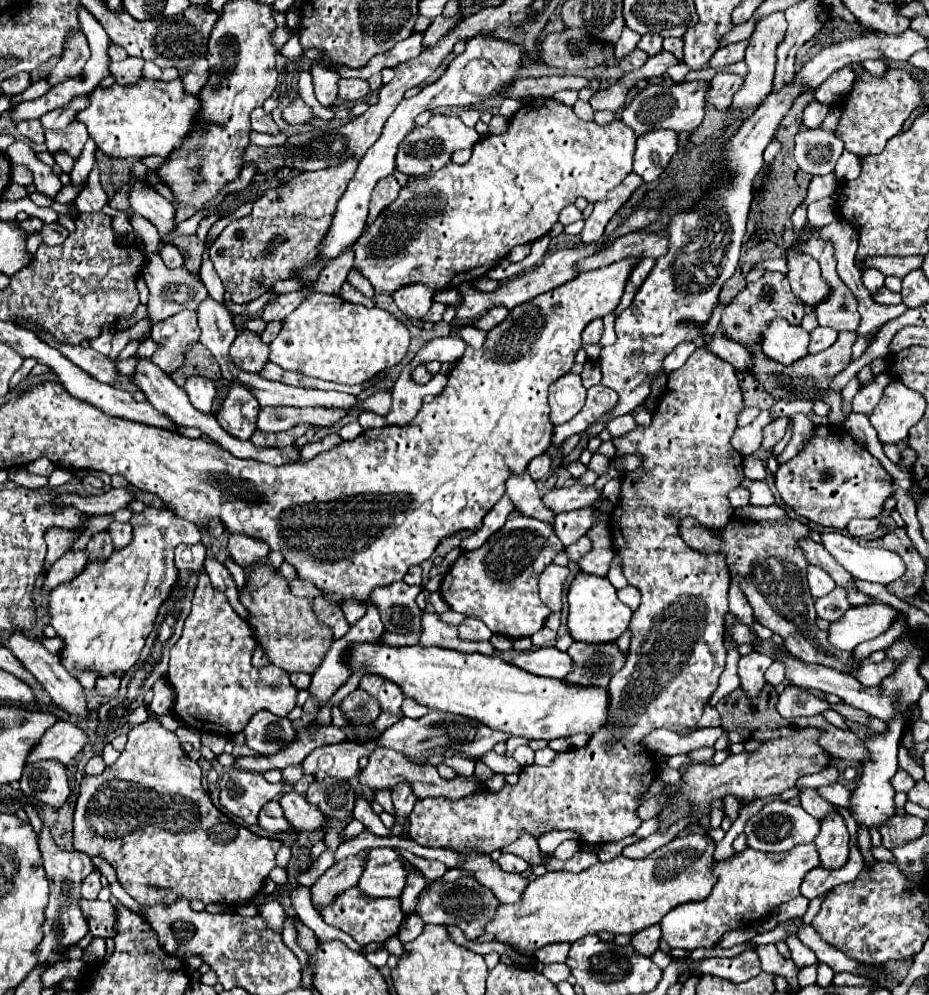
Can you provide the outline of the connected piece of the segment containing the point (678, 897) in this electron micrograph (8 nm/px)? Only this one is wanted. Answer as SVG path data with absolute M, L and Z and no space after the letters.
M678 835L668 845L644 859L618 855L608 863L596 863L586 871L554 871L536 877L514 905L500 905L494 921L486 925L500 943L512 943L520 951L536 951L550 943L574 943L580 937L608 931L614 935L634 935L662 917L676 905L702 901L716 885L712 873L716 843L708 835Z

